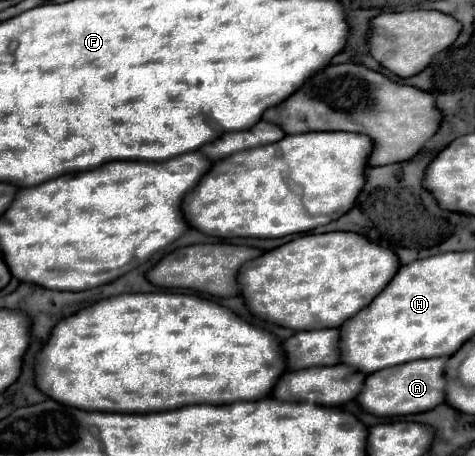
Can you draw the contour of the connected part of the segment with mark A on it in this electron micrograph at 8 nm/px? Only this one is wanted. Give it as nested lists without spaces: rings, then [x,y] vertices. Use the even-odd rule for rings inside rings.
[[[427,358],[407,362],[403,366],[393,366],[387,370],[377,370],[369,374],[357,400],[359,404],[375,416],[407,416],[433,410],[435,406],[445,402],[445,378],[443,370],[449,358]]]

